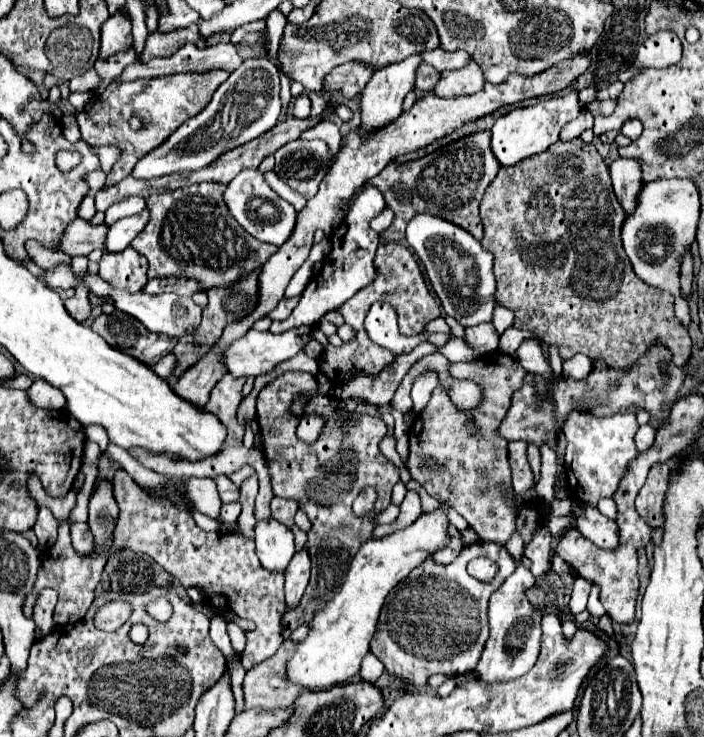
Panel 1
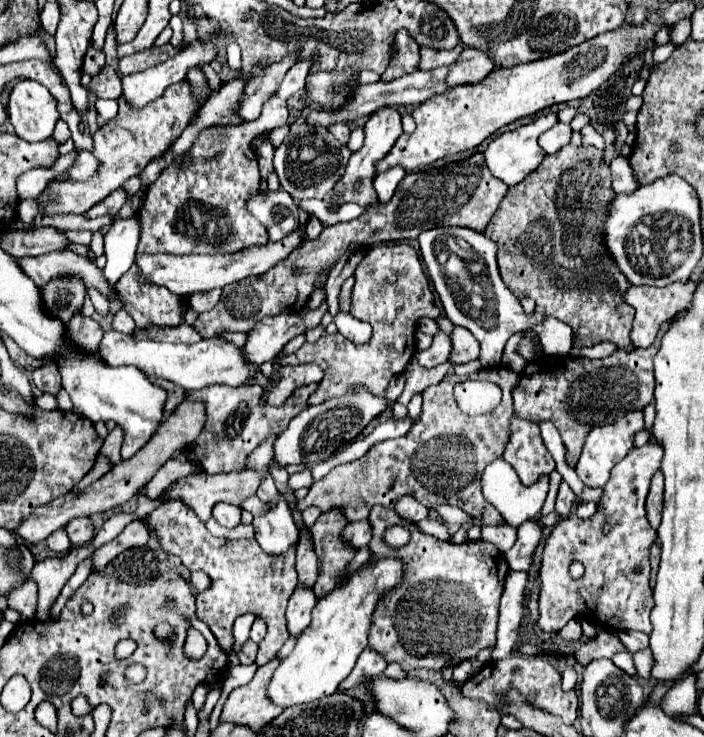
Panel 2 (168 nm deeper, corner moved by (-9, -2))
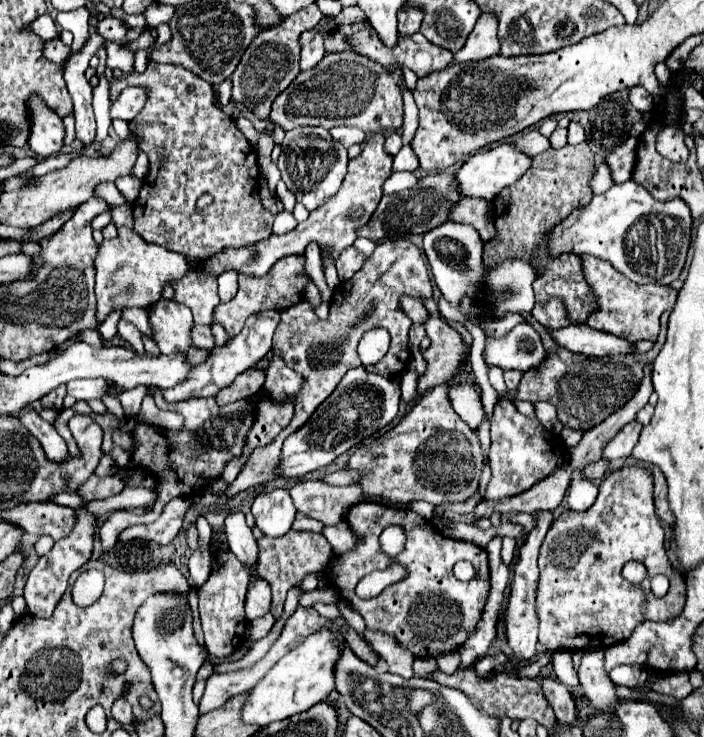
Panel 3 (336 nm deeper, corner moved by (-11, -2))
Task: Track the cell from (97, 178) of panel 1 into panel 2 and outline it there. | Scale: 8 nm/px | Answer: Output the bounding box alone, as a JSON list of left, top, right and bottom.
[68,150,98,180]

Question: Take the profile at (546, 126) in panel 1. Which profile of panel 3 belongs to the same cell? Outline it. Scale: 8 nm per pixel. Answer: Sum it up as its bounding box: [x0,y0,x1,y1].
[454,144,530,200]

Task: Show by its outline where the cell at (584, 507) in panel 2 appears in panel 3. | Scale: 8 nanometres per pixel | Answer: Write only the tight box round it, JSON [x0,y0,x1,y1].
[568,470,598,512]

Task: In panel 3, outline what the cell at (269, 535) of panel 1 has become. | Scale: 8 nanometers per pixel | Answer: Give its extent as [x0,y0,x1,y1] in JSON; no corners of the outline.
[252,490,296,538]

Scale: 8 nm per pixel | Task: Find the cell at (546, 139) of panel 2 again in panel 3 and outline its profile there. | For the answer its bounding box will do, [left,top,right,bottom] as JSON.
[512,128,550,156]

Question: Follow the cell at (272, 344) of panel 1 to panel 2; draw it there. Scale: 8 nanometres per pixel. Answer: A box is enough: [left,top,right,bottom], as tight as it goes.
[98,330,260,390]

